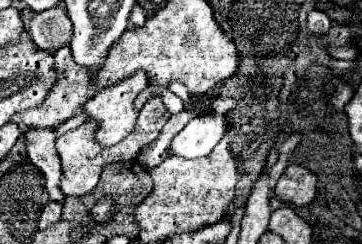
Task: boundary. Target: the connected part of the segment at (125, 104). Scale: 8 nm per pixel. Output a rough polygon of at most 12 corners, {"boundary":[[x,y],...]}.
{"boundary":[[139,70],[107,86],[83,108],[101,122],[95,136],[113,146],[133,132],[133,100],[147,84]]}

